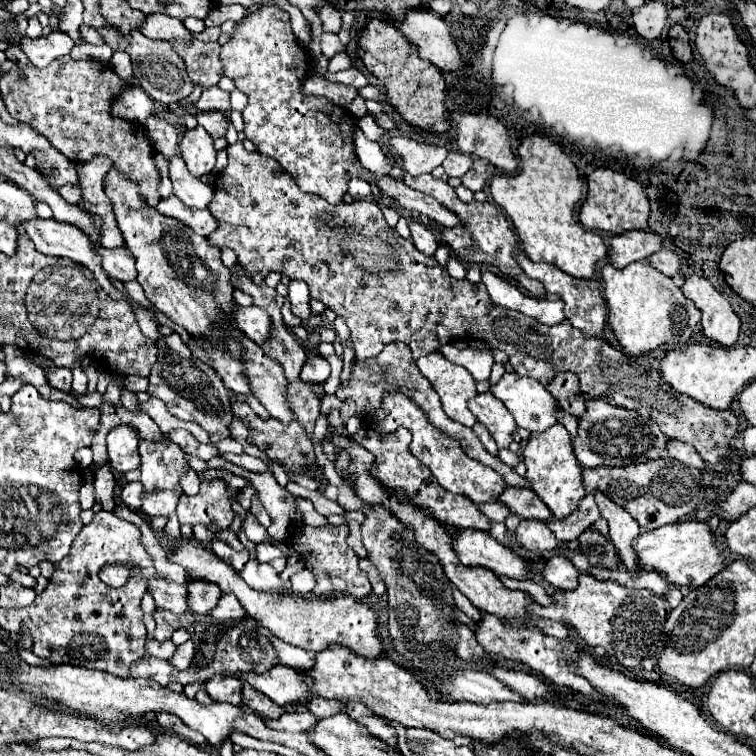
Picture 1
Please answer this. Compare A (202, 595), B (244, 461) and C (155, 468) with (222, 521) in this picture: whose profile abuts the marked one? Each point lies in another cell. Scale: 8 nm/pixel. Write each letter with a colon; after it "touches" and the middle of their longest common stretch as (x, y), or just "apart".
A: apart
B: apart
C: touches (177, 502)

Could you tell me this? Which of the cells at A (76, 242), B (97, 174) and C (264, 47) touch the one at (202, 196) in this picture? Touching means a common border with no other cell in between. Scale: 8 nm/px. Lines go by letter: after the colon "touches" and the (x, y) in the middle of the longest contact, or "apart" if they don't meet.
A: apart
B: apart
C: apart

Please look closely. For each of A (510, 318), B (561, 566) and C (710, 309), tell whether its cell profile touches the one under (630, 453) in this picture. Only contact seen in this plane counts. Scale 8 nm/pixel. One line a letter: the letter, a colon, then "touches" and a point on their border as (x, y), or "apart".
A: touches (630, 410)
B: apart
C: apart

